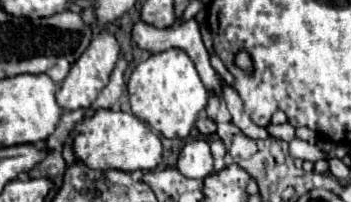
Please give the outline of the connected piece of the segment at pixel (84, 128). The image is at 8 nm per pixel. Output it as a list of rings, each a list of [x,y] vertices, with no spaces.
[[[98,109],[92,117],[82,119],[72,129],[72,149],[78,161],[90,169],[120,169],[120,171],[152,171],[162,161],[162,143],[148,123],[120,109]]]

